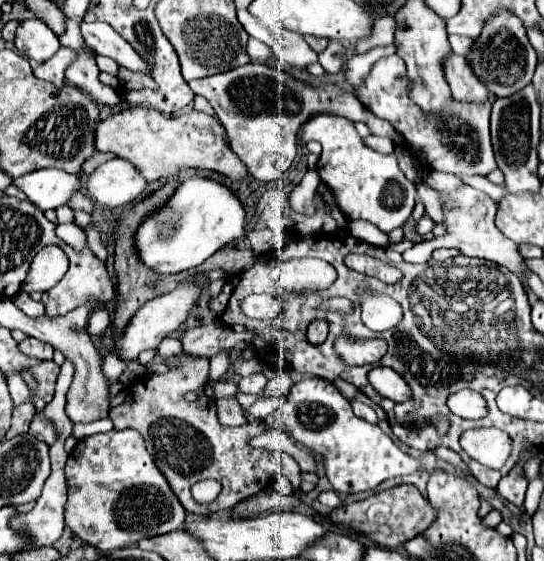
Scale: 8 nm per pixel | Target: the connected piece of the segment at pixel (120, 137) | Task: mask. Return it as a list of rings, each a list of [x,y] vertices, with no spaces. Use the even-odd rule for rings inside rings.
[[[132,106],[126,108],[122,112],[110,114],[106,120],[100,120],[96,126],[96,134],[94,134],[94,144],[98,152],[110,152],[116,154],[122,160],[128,160],[134,164],[134,168],[148,180],[156,180],[162,176],[170,176],[174,172],[178,172],[180,168],[206,168],[206,170],[216,170],[228,178],[244,178],[248,176],[248,172],[244,170],[244,164],[240,162],[240,158],[236,158],[236,154],[232,152],[232,148],[228,146],[224,128],[220,126],[220,122],[214,116],[208,116],[204,112],[198,110],[184,110],[184,114],[178,114],[178,118],[174,116],[164,116],[154,108],[144,108],[144,106]]]

